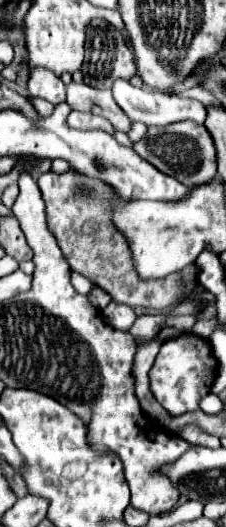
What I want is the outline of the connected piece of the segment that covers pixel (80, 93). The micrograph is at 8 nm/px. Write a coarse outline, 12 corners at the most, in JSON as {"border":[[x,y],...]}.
{"border":[[87,84],[67,86],[73,110],[107,118],[113,128],[127,132],[131,120],[115,104],[111,92]]}

